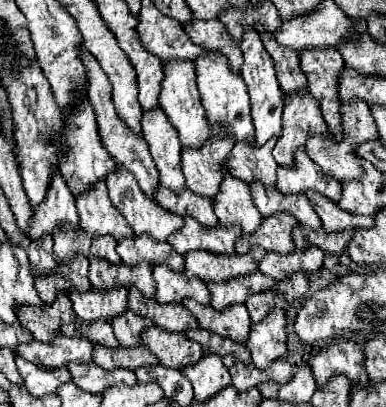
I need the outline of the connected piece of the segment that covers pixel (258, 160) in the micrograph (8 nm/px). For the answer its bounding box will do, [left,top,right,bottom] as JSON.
[226,137,278,187]

